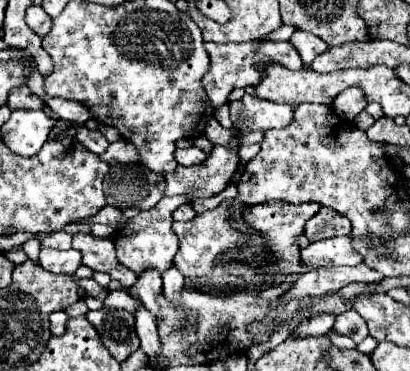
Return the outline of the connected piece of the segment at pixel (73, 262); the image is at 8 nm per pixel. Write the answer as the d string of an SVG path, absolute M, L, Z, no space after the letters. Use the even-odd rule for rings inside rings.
M52 247L40 249L40 265L52 273L74 273L82 263L82 255L76 249L60 251Z

